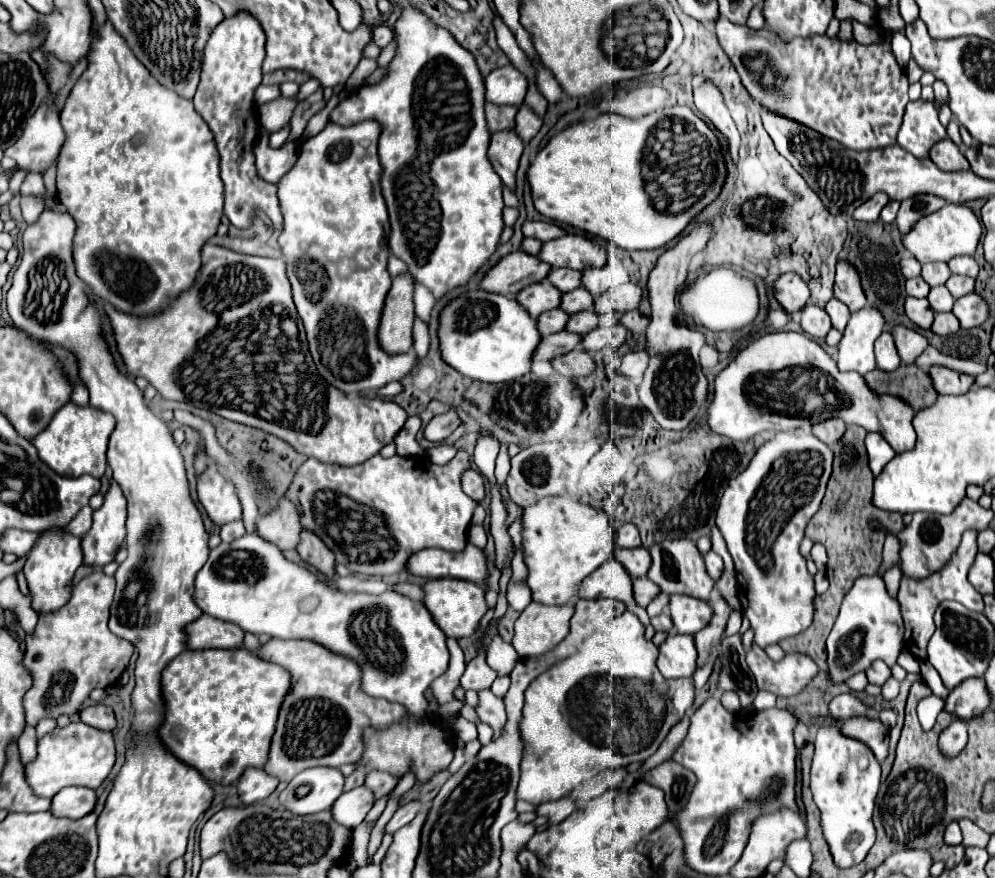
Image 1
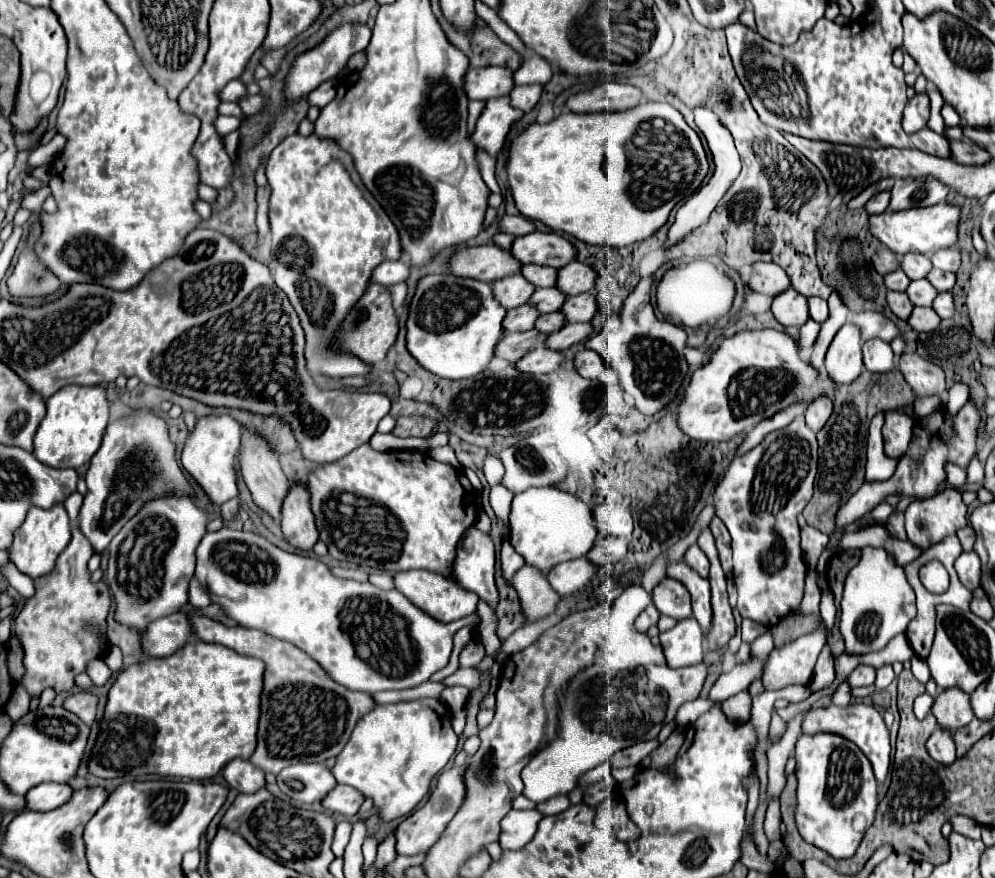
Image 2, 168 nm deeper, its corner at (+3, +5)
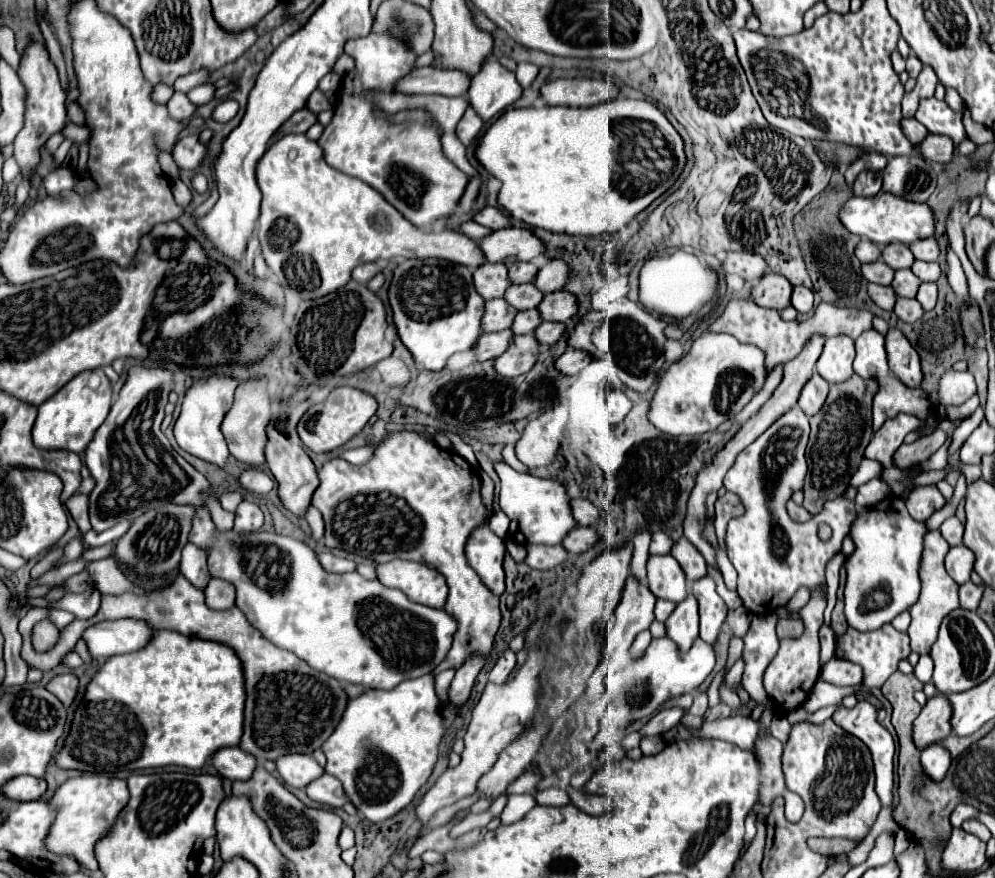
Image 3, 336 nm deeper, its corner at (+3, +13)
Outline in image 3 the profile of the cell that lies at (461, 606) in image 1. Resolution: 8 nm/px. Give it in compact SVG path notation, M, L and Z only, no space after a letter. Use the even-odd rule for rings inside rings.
M388 561L376 565L378 581L386 587L396 587L406 593L414 603L442 609L448 597L448 585L444 577L416 561Z

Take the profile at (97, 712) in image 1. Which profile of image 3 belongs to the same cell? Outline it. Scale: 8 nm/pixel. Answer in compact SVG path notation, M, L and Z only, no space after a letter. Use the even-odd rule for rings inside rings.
M62 673L62 675L56 675L54 679L50 679L46 689L52 695L56 695L64 705L70 705L78 691L78 679L74 673Z

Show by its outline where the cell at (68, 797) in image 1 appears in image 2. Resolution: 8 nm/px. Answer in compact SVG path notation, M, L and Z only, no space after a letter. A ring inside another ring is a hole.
M42 783L38 787L32 787L26 797L26 807L32 811L52 811L56 807L62 807L72 797L74 789L64 783Z

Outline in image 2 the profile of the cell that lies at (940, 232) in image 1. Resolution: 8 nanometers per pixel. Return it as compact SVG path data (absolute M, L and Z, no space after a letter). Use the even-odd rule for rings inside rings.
M938 203L932 207L918 207L906 209L898 213L880 213L870 217L870 231L876 239L888 245L896 255L906 253L924 253L930 255L938 249L948 249L958 243L958 221L960 221L960 207L950 203Z

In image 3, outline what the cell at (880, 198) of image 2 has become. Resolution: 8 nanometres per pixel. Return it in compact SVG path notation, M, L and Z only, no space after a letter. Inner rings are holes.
M862 171L852 185L854 195L864 195L864 197L876 195L880 189L882 189L882 179L878 171Z

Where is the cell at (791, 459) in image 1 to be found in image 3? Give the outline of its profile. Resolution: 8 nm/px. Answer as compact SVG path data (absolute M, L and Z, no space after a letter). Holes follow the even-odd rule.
M792 407L738 455L724 477L724 487L740 495L746 507L742 517L728 523L726 553L738 571L738 595L744 607L754 615L784 607L802 585L810 591L826 585L826 563L842 551L842 541L856 517L854 499L846 499L846 495L827 501L822 511L806 523L796 523L788 517L786 501L796 489L802 489L808 471L804 457L808 433L808 417L800 407ZM818 523L828 523L832 527L834 533L830 541L818 539Z

